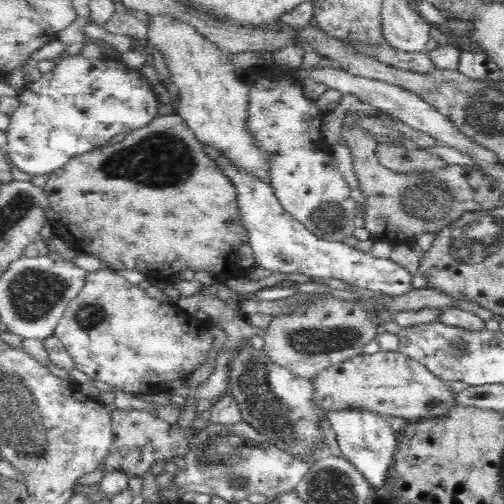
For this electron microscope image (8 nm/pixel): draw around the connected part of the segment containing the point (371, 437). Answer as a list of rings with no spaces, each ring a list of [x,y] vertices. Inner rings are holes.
[[[358,408],[338,410],[338,412],[330,410],[325,415],[335,430],[335,438],[342,452],[341,456],[346,457],[356,467],[356,470],[366,477],[375,495],[384,495],[387,491],[384,483],[388,476],[388,468],[393,464],[398,441],[398,438],[394,436],[389,418],[380,413]]]

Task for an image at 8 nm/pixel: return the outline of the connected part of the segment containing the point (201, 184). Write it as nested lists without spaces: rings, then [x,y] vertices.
[[[170,114],[163,115],[160,117],[154,118],[151,120],[146,126],[142,128],[137,128],[136,130],[130,131],[124,140],[115,144],[106,144],[98,147],[90,152],[85,152],[84,154],[73,156],[62,168],[58,168],[57,171],[51,172],[49,177],[43,186],[45,190],[47,199],[50,201],[49,208],[52,208],[56,214],[58,214],[57,219],[54,219],[49,225],[55,230],[56,236],[61,237],[64,241],[68,242],[71,246],[73,246],[78,252],[83,252],[86,255],[92,255],[93,257],[97,257],[102,261],[106,262],[106,265],[110,269],[114,271],[118,270],[136,270],[139,273],[143,273],[146,277],[149,277],[156,284],[160,284],[162,282],[167,282],[171,278],[175,277],[179,273],[183,273],[185,270],[193,270],[196,273],[204,272],[212,275],[212,277],[216,277],[216,279],[220,280],[220,283],[226,283],[228,280],[232,278],[240,278],[248,276],[249,274],[245,271],[244,268],[241,268],[240,265],[240,248],[246,244],[249,240],[248,231],[244,228],[244,223],[242,223],[242,213],[240,213],[240,207],[238,207],[238,203],[236,202],[236,187],[234,187],[234,183],[230,181],[230,177],[226,176],[226,173],[222,171],[220,165],[218,165],[218,161],[212,159],[206,151],[204,151],[203,143],[201,143],[197,136],[190,130],[190,127],[186,124],[186,121],[178,114]]]

